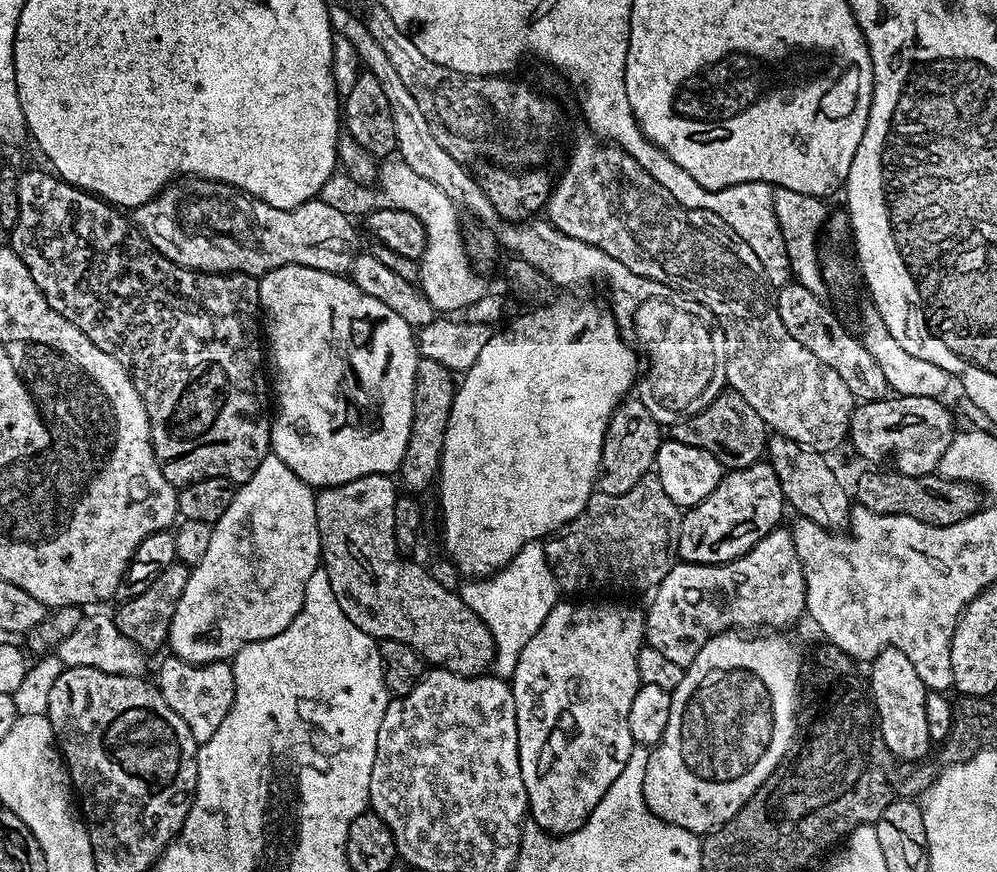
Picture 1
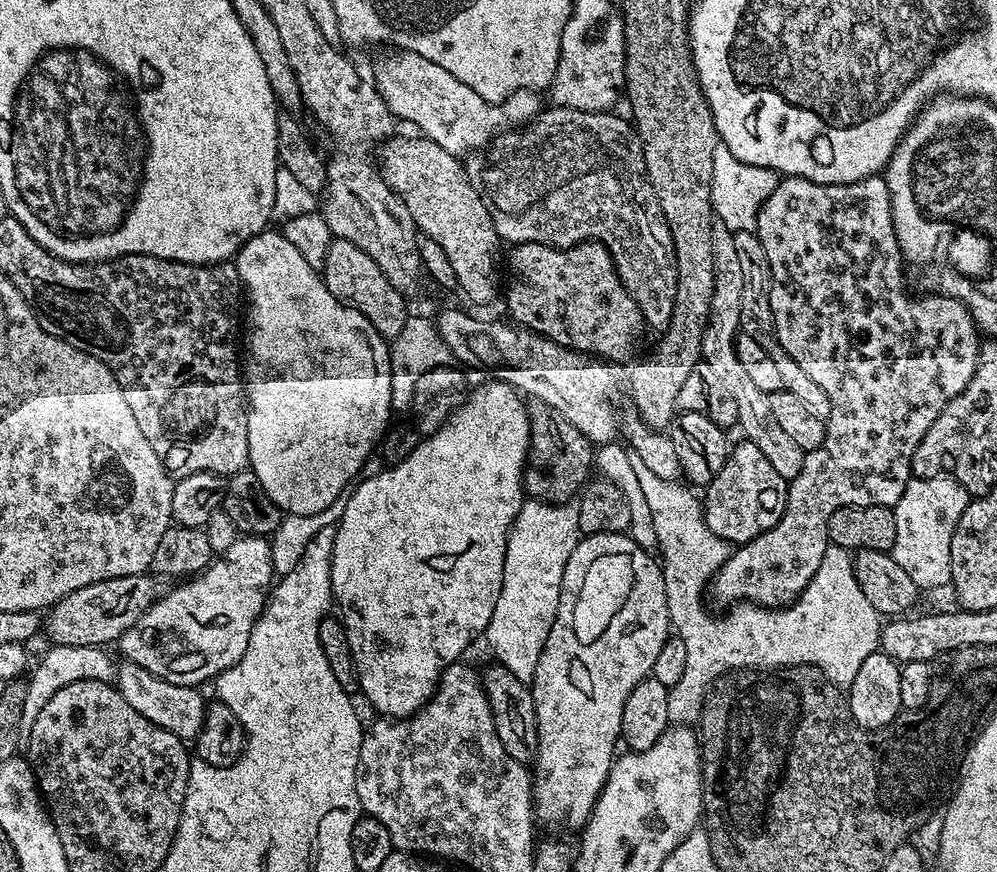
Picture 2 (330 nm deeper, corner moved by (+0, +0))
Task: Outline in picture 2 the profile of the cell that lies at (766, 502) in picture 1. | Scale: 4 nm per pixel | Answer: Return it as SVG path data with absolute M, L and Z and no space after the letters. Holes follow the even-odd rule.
M747 438L741 439L741 444L737 448L735 445L729 451L722 470L718 470L716 477L706 485L705 492L708 493L703 493L702 496L706 526L710 526L712 533L728 541L729 545L748 544L754 538L758 538L758 534L774 527L782 518L788 501L788 486L789 481L784 480L782 474L774 470L774 466L770 466L770 461L766 458L766 454L762 454L762 450L758 450L758 446L754 446L754 442L750 442Z

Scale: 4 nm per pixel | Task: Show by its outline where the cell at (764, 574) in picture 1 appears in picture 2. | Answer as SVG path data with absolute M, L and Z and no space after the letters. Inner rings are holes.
M883 175L867 176L853 184L816 184L812 180L804 180L800 176L790 176L777 183L774 194L766 198L756 219L756 237L762 242L762 250L766 250L768 259L768 297L772 311L772 327L775 338L788 355L789 361L800 364L799 371L813 379L829 396L830 409L826 415L826 429L824 431L824 446L815 448L805 455L802 470L788 486L788 501L782 518L770 530L758 534L748 544L741 544L729 555L715 576L710 581L710 596L720 604L736 606L741 602L762 608L782 608L799 598L808 584L818 574L818 566L824 561L824 549L829 547L828 523L830 514L842 506L856 503L858 506L874 506L880 504L884 508L892 508L900 503L902 494L906 490L909 480L913 479L912 459L918 442L930 430L930 426L946 410L946 406L970 382L976 373L980 360L981 333L978 331L975 320L968 313L968 307L957 300L955 296L924 296L915 300L904 293L904 267L906 261L900 250L900 243L894 230L892 221L892 195L888 192L888 181Z

